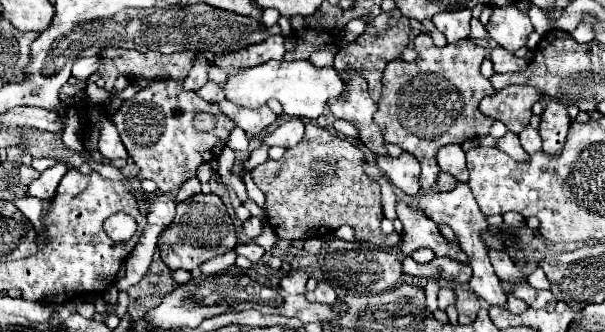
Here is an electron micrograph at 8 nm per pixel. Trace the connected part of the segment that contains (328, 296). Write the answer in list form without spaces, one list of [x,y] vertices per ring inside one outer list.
[[[318,282],[318,286],[316,286],[314,292],[306,292],[306,298],[312,300],[312,302],[330,304],[330,302],[334,302],[334,298],[338,298],[338,296],[336,296],[334,288],[332,288],[328,282]]]

